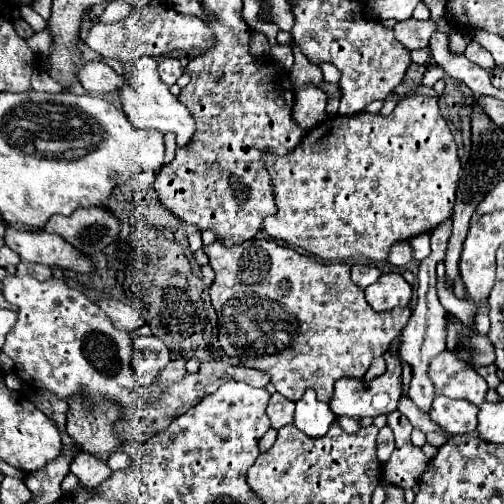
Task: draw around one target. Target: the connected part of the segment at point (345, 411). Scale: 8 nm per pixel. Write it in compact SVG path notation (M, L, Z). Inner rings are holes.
M399 338L391 348L387 350L387 372L369 384L357 380L357 378L341 378L335 384L335 394L329 402L329 408L335 416L359 416L359 418L375 418L379 414L389 414L397 410L401 398L401 362L399 362Z

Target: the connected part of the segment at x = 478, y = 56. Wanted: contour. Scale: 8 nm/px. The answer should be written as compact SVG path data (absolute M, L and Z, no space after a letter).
M471 42L471 44L467 46L465 56L467 56L471 62L475 62L477 66L485 68L485 70L491 70L491 68L495 66L495 60L493 60L491 52L489 52L489 50L485 50L483 46L479 46L477 42Z

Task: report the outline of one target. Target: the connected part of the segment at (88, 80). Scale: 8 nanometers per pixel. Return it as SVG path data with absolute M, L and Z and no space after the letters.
M87 62L83 64L79 72L79 80L87 92L99 92L99 94L109 94L117 92L125 80L123 76L115 74L107 64L103 62Z

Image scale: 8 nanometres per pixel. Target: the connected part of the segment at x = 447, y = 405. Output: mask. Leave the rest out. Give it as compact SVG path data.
M435 396L429 416L437 426L441 426L445 434L457 436L477 428L477 412L479 408L467 400Z

